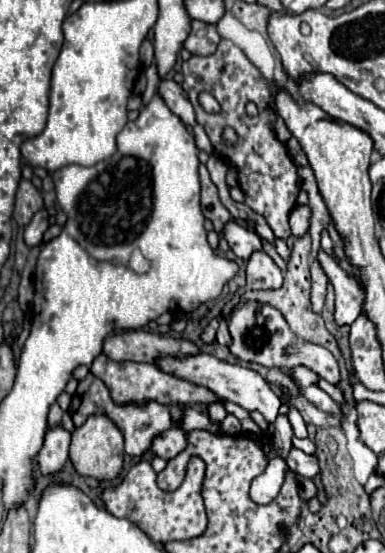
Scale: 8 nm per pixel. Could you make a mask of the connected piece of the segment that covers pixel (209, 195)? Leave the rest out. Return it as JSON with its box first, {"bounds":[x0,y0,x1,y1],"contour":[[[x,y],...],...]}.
{"bounds":[200,164,230,234],"contour":[[[200,164],[200,186],[202,186],[202,212],[208,220],[212,220],[214,230],[222,234],[222,228],[226,226],[226,220],[230,220],[230,212],[222,206],[218,198],[218,190],[210,180],[210,174],[204,164]]]}

